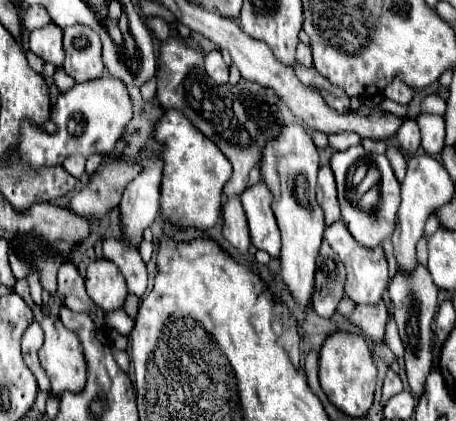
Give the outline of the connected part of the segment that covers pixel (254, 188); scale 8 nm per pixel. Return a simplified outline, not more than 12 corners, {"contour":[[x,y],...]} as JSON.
{"contour":[[259,181],[241,195],[251,243],[279,257],[273,193]]}

